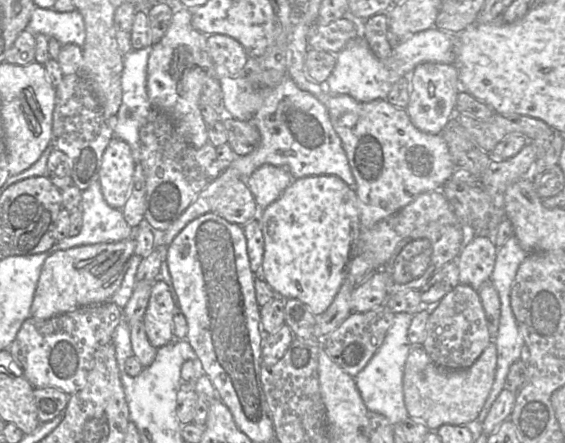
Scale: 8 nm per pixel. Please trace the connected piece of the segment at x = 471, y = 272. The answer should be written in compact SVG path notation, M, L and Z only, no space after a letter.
M488 234L468 237L458 258L459 282L478 291L493 272L497 247Z

